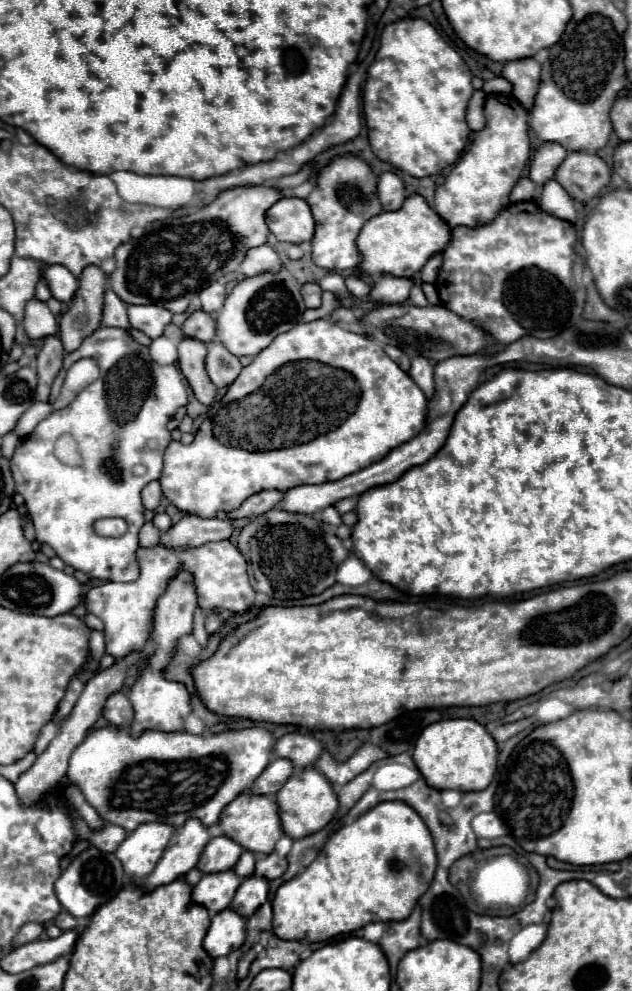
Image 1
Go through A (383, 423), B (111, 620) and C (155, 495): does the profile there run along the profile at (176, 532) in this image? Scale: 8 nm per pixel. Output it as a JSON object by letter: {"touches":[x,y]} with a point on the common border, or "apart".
{"A":{"touches":[198,515]},"B":{"touches":[192,547]},"C":"apart"}

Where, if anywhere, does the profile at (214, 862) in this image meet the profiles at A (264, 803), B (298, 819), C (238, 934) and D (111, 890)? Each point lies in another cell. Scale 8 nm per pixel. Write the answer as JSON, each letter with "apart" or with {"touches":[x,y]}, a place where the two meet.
{"A":{"touches":[234,841]},"B":"apart","C":"apart","D":"apart"}

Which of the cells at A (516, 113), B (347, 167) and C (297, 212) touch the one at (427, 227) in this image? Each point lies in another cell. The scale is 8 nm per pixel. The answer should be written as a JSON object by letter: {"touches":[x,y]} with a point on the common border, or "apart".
{"A":{"touches":[441,217]},"B":{"touches":[357,237]},"C":"apart"}

